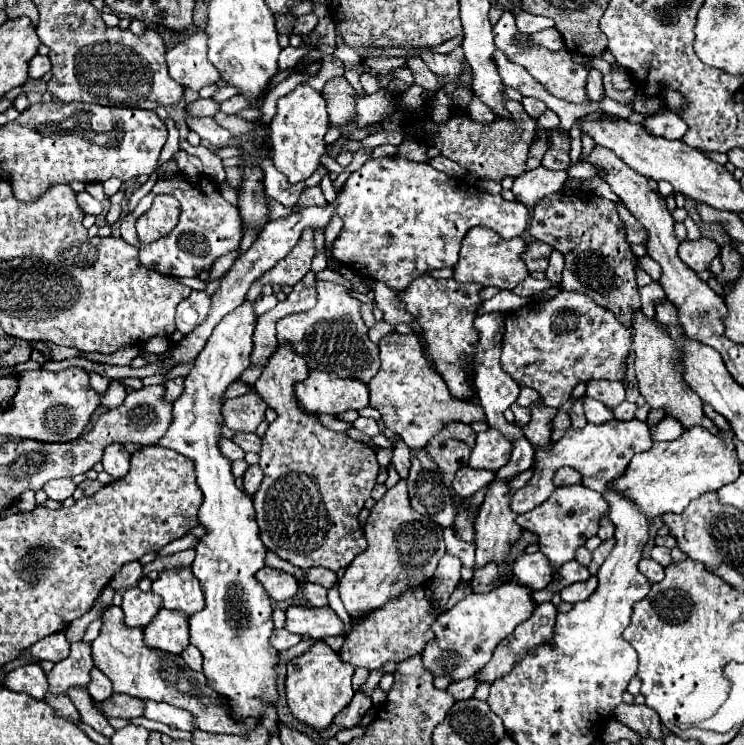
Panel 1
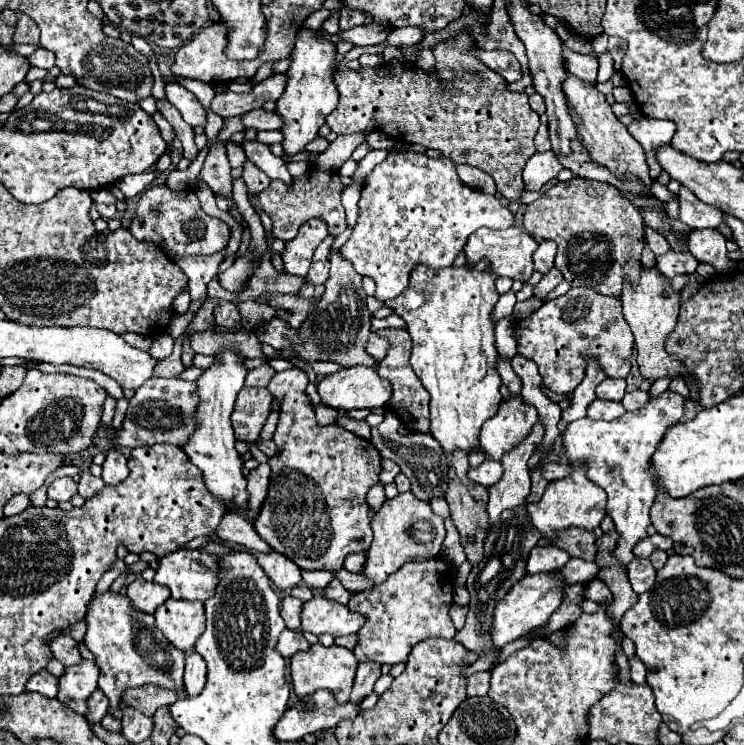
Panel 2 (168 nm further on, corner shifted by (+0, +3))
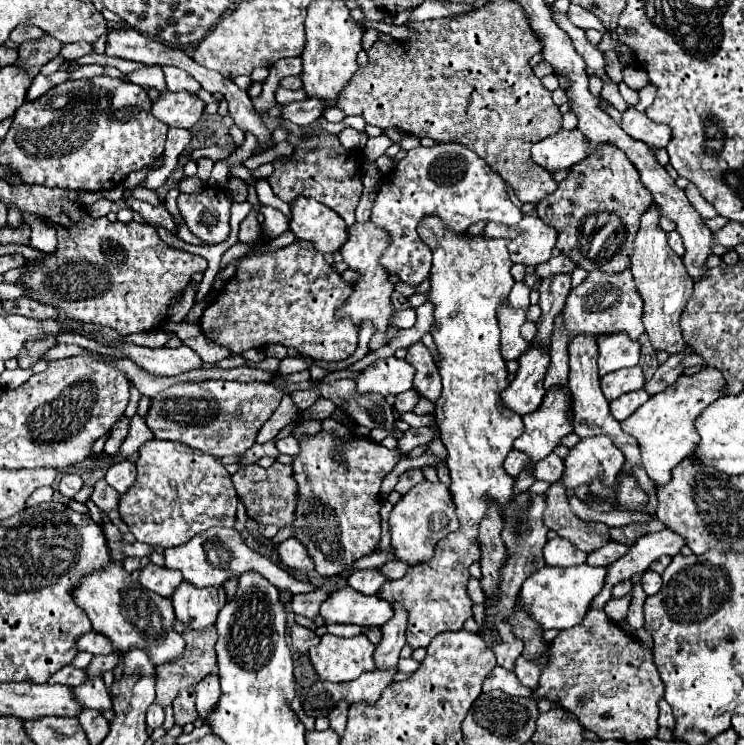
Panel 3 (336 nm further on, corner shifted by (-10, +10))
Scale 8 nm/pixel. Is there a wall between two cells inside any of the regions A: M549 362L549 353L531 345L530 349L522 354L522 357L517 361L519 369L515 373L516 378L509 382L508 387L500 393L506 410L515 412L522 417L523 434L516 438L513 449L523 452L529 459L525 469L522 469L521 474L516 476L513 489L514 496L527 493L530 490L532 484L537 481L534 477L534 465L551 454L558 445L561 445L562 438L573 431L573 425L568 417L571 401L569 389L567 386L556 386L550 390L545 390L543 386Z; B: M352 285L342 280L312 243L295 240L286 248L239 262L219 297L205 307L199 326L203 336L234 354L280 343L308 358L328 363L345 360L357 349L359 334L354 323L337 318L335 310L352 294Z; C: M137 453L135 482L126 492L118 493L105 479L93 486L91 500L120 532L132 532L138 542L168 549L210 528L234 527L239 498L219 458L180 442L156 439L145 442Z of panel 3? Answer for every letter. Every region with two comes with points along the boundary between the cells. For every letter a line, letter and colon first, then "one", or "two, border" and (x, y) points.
A: two, border (547, 390), (537, 408), (522, 417)
B: one
C: two, border (120, 493), (116, 505), (118, 516), (127, 525), (129, 530)

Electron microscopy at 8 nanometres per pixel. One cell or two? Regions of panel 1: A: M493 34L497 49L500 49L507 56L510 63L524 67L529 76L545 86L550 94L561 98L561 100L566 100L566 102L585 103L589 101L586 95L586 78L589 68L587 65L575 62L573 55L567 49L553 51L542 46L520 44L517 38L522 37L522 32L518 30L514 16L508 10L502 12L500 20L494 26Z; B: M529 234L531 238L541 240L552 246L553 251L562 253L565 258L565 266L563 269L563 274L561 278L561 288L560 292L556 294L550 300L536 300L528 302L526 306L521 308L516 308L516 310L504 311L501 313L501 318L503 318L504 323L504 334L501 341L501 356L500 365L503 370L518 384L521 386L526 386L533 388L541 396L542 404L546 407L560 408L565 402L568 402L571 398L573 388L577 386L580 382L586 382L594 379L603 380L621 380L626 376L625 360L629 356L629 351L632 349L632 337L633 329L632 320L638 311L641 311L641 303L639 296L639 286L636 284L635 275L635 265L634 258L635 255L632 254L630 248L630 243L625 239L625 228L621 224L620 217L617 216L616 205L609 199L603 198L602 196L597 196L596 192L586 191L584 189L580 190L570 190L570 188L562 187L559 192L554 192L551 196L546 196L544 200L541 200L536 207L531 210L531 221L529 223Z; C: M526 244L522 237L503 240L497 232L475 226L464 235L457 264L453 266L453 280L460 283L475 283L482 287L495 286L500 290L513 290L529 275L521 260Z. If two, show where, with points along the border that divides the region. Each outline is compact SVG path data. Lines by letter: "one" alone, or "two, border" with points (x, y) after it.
A: one
B: two, border (562, 289), (586, 294), (594, 302), (603, 305), (624, 325), (630, 327)
C: one

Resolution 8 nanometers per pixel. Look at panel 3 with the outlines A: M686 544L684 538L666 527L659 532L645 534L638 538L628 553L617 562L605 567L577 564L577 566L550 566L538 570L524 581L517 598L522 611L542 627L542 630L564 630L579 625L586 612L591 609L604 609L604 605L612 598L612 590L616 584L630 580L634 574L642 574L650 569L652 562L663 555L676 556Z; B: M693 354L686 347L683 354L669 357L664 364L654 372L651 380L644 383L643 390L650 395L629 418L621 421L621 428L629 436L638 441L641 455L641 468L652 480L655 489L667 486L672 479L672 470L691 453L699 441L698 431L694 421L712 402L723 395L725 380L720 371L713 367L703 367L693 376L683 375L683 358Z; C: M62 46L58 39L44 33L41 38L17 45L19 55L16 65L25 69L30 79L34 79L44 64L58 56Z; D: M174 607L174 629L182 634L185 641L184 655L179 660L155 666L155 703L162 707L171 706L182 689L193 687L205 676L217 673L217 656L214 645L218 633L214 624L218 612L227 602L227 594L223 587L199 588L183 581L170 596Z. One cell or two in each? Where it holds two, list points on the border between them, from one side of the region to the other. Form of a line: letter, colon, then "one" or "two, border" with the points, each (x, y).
A: two, border (605, 567), (604, 584), (589, 602), (589, 608)
B: two, border (682, 375), (679, 375), (662, 391), (653, 393), (650, 396)
C: one
D: two, border (175, 621), (177, 620), (192, 629), (201, 629), (207, 625), (213, 625)

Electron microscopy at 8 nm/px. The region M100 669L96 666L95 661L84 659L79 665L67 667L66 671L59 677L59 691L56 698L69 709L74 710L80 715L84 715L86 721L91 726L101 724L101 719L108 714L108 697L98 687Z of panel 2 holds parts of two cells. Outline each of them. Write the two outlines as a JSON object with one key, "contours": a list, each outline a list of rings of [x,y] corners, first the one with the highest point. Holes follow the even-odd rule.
{"contours":[[[[84,659],[79,665],[67,667],[66,671],[59,677],[59,691],[56,698],[69,709],[80,715],[88,713],[87,701],[91,693],[98,689],[100,669],[95,661]]],[[[95,689],[94,693],[91,693],[90,698],[87,701],[88,713],[85,716],[86,721],[91,726],[101,724],[101,719],[108,714],[108,697],[105,697],[104,692]]]]}

